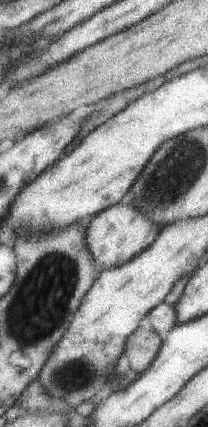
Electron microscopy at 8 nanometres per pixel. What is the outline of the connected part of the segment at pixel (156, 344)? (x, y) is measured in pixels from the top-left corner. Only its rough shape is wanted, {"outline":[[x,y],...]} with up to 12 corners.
{"outline":[[138,328],[127,339],[130,368],[141,375],[158,357],[162,337]]}

